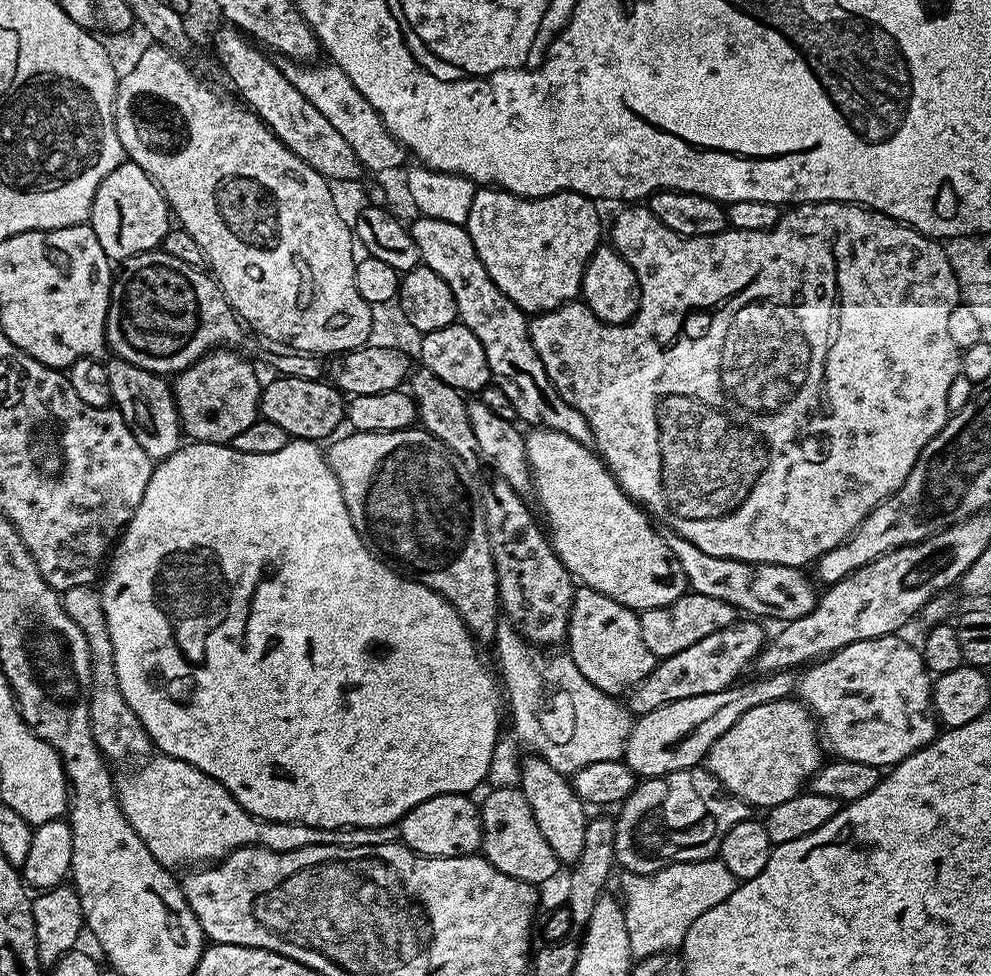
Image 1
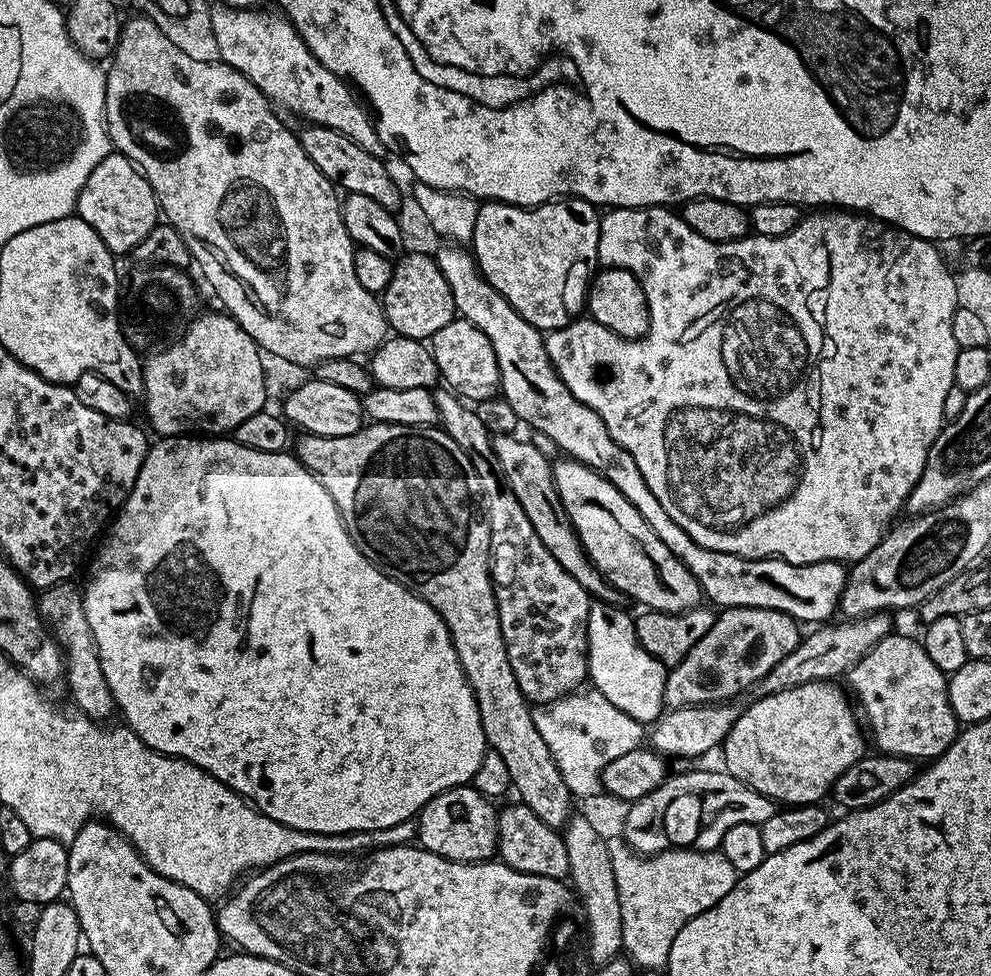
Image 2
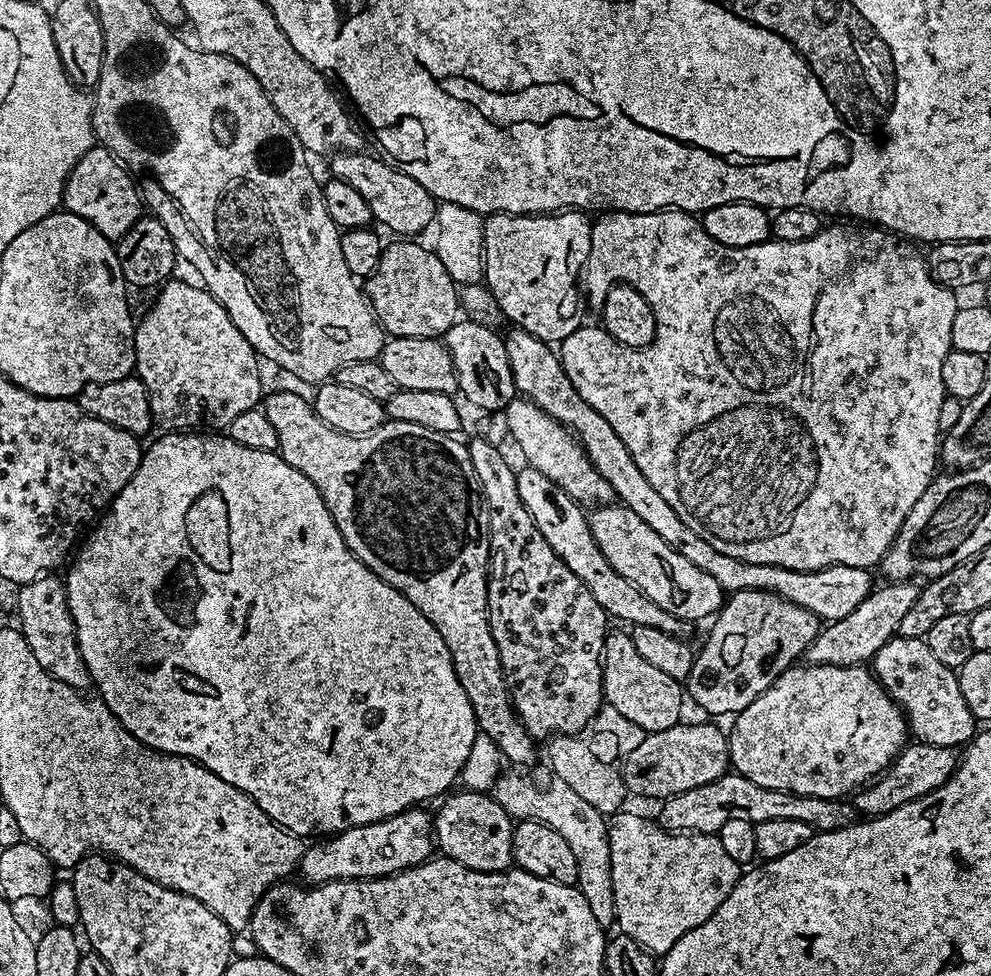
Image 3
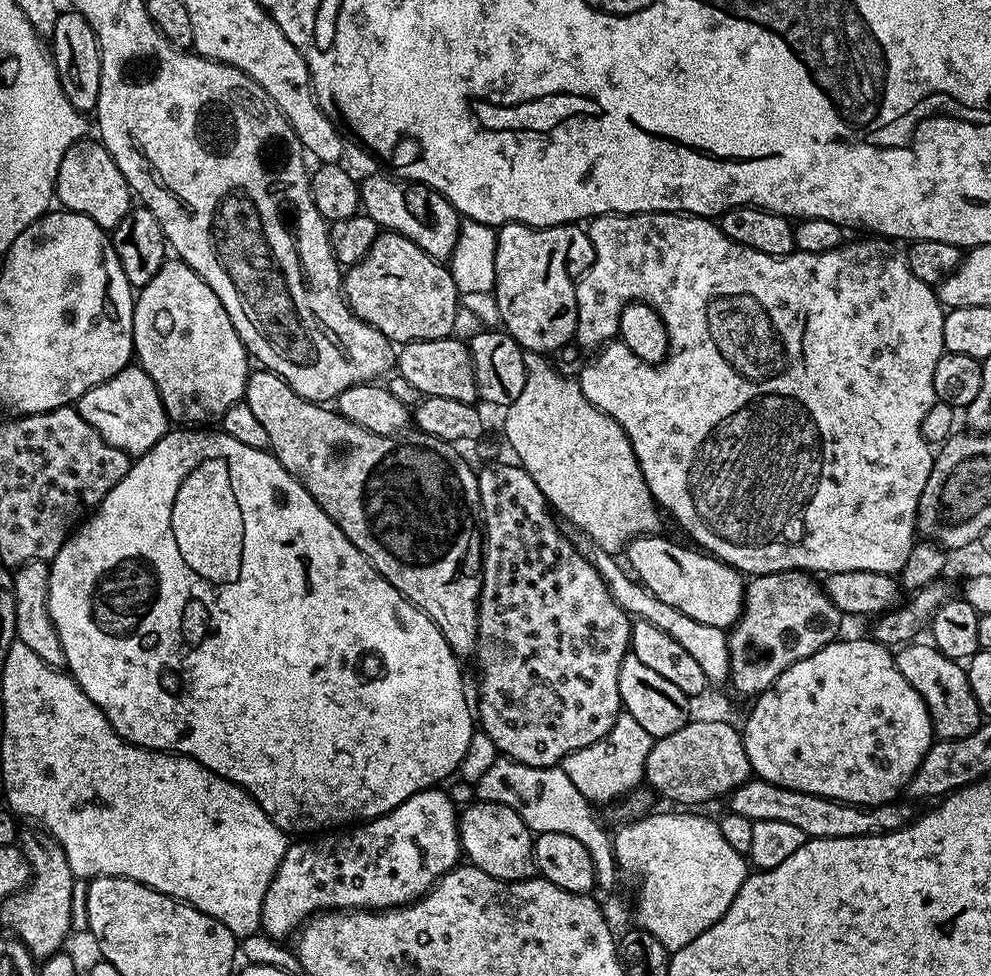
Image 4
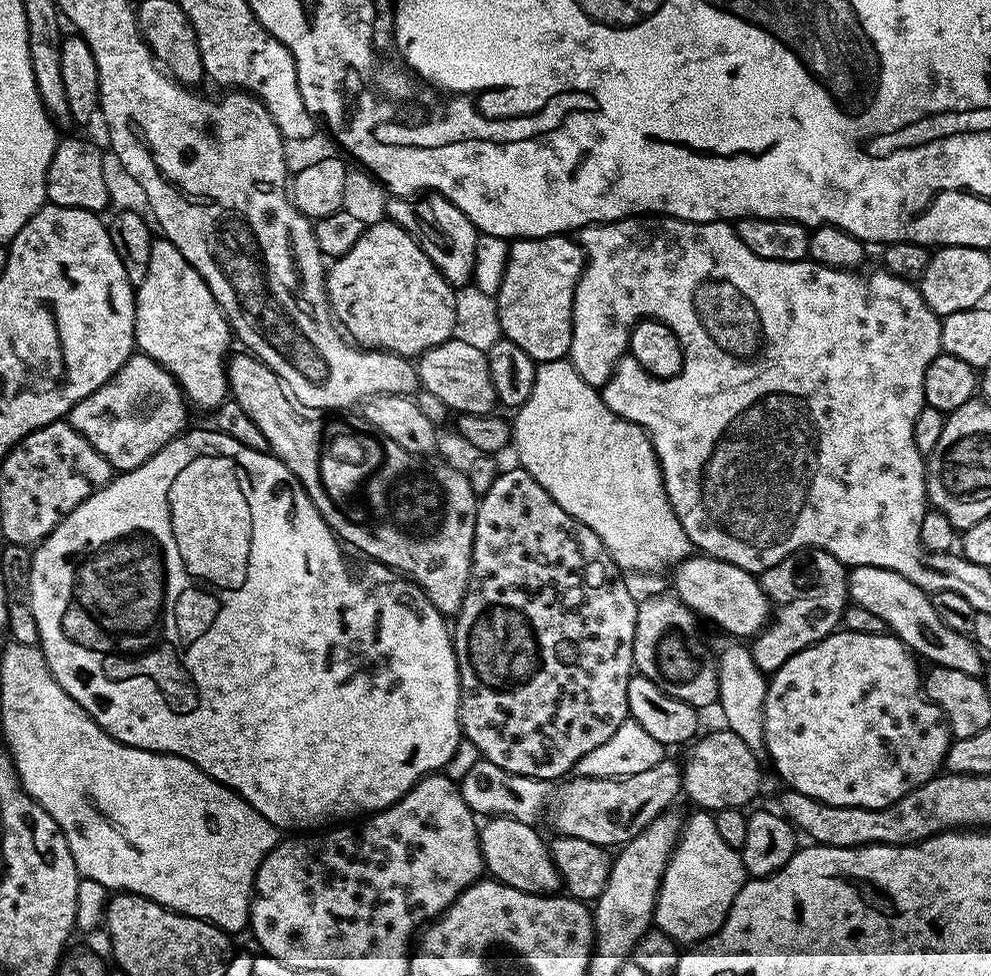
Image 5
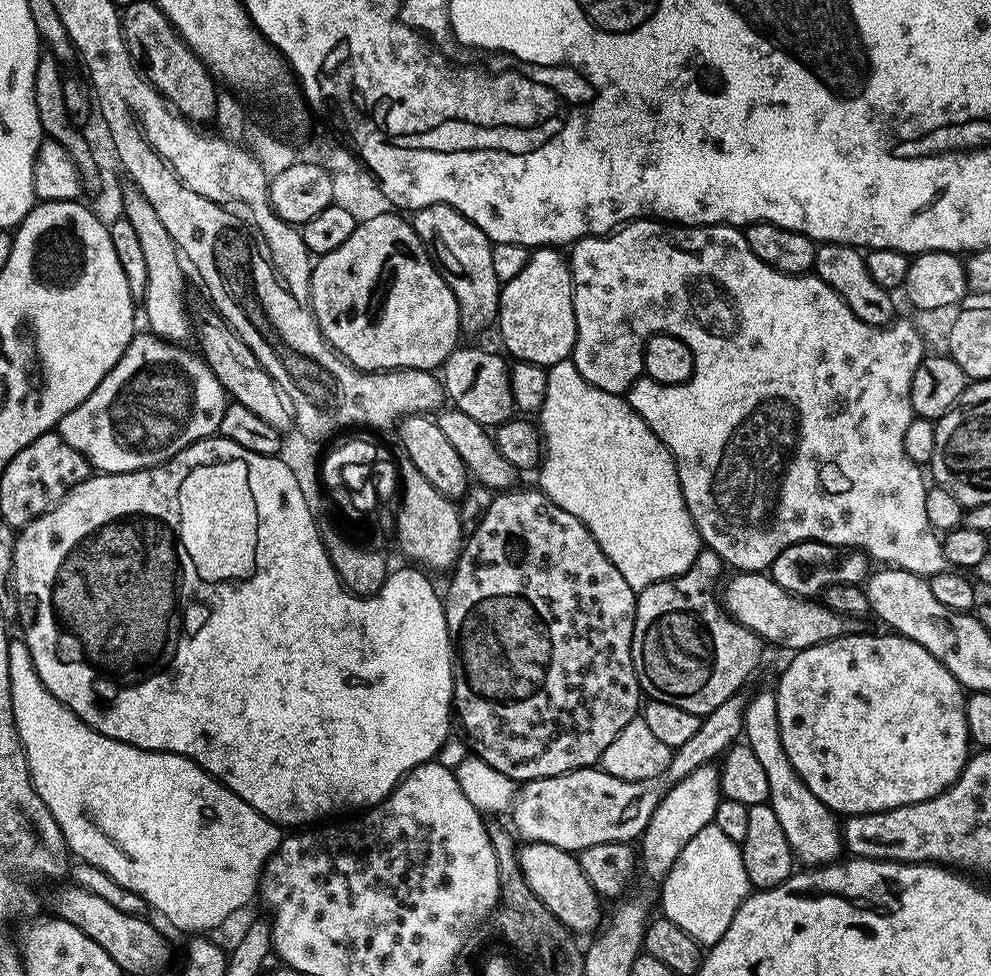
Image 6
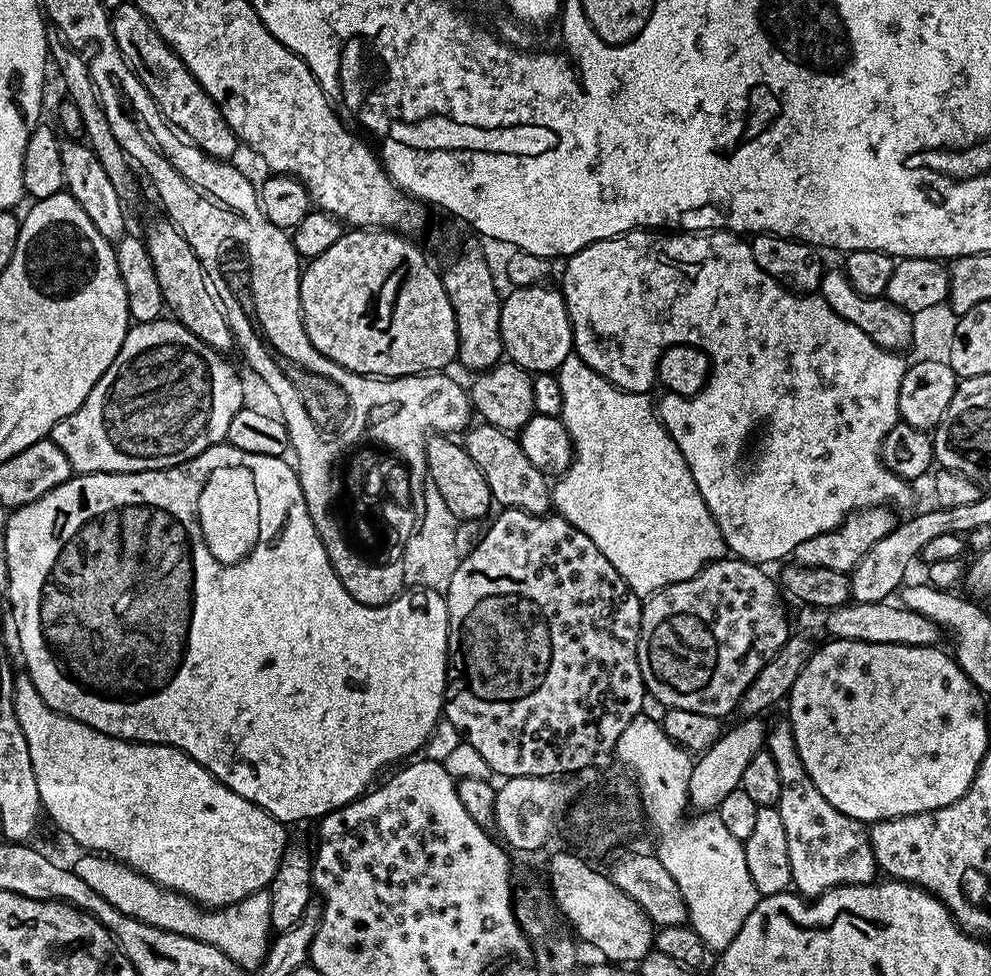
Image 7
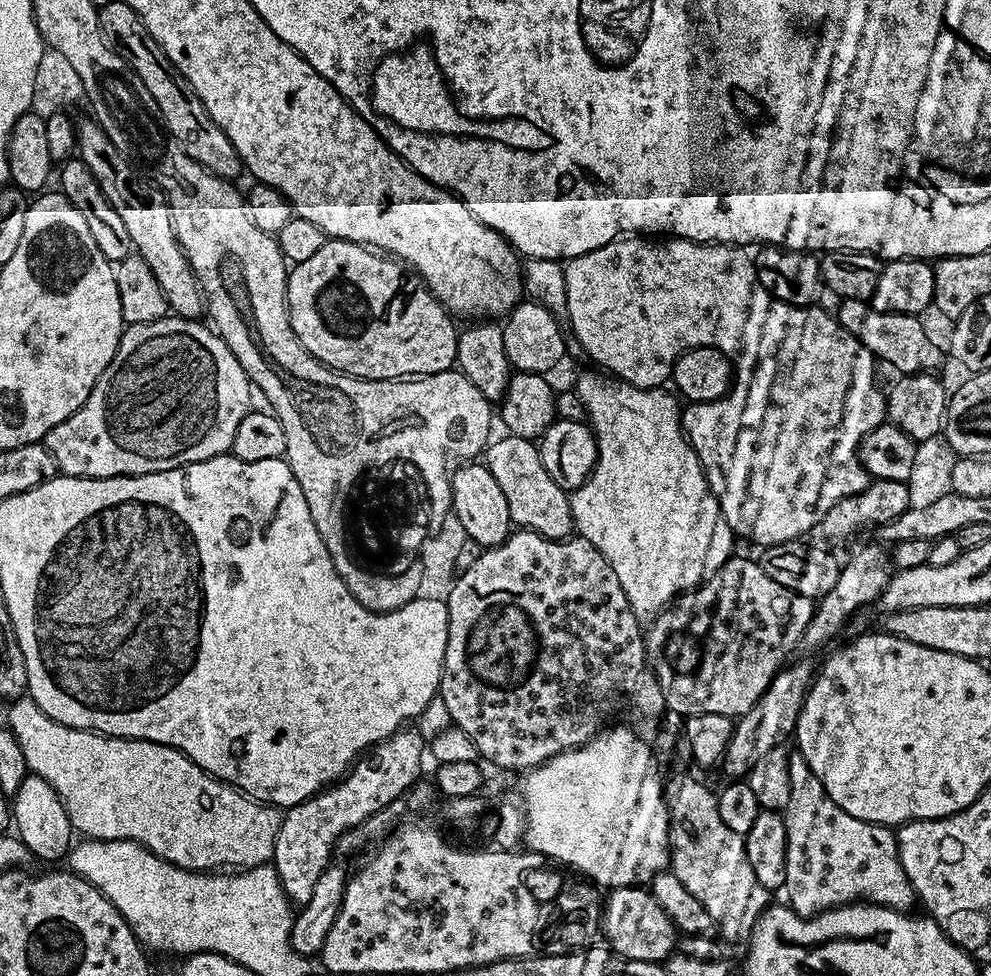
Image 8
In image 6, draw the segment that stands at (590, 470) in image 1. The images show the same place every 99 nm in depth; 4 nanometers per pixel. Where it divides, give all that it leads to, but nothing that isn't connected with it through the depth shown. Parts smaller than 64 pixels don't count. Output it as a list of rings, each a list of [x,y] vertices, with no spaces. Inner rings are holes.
[[[742,571],[732,575],[736,576],[729,575],[723,581],[723,584],[725,583],[724,596],[722,592],[724,609],[738,623],[746,626],[754,634],[758,634],[760,639],[769,645],[781,644],[784,648],[799,650],[849,635],[849,617],[830,610],[823,603],[782,590],[782,586],[778,586],[778,582],[774,582],[771,575],[764,572]]]

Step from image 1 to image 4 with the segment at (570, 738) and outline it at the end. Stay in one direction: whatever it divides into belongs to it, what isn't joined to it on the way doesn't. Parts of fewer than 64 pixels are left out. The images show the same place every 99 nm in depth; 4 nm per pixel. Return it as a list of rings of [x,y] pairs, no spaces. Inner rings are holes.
[[[622,714],[604,739],[582,750],[574,750],[562,761],[562,767],[566,778],[570,778],[574,786],[578,786],[578,790],[589,802],[596,806],[604,803],[607,805],[641,787],[646,758],[653,743],[653,736],[646,734],[646,729],[633,716]]]

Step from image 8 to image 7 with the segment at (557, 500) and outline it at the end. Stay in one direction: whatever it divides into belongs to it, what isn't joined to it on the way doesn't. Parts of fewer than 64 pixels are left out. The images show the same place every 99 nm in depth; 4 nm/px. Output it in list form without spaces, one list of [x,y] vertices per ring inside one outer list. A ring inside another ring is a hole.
[[[476,422],[463,436],[464,449],[470,454],[470,458],[474,458],[478,470],[482,470],[482,478],[486,478],[486,486],[490,486],[493,501],[501,509],[517,508],[535,516],[543,516],[552,508],[549,477],[540,472],[538,466],[533,466],[526,454],[522,454],[522,446],[515,435],[503,432],[493,424]]]

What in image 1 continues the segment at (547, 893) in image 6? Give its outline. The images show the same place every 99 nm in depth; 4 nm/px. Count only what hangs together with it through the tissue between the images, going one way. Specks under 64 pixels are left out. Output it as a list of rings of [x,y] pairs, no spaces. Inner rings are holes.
[[[455,792],[454,794],[446,794],[445,796],[435,796],[426,802],[422,802],[418,806],[414,806],[414,810],[410,810],[398,822],[398,829],[400,828],[399,839],[411,852],[417,852],[419,856],[471,856],[480,852],[480,843],[482,842],[482,822],[480,821],[480,809],[477,801],[472,801],[473,797],[468,794],[461,794]]]

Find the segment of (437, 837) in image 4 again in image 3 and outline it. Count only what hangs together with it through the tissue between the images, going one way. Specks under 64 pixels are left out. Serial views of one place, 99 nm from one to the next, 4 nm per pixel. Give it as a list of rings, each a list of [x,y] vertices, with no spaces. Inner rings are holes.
[[[420,806],[407,808],[404,812],[394,814],[385,820],[379,820],[366,826],[347,828],[345,832],[337,832],[327,838],[317,839],[317,844],[309,843],[304,848],[298,865],[298,872],[305,876],[309,885],[325,884],[331,880],[375,880],[378,876],[390,876],[403,872],[406,868],[415,868],[423,864],[434,852],[434,820],[424,813]]]

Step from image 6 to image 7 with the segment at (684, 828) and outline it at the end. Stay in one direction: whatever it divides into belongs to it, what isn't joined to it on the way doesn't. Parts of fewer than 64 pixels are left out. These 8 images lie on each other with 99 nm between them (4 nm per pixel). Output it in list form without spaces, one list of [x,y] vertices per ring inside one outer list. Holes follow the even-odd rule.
[[[744,718],[737,728],[721,731],[720,736],[693,763],[688,787],[688,802],[697,813],[719,809],[722,798],[740,787],[742,774],[750,766],[750,758],[758,754],[766,744],[766,724],[760,718]]]

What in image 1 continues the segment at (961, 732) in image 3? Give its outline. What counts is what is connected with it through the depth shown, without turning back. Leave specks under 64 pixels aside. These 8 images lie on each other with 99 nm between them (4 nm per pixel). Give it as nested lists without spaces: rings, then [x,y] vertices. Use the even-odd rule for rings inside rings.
[[[893,634],[891,636],[879,636],[878,638],[870,638],[862,642],[854,642],[845,648],[839,648],[833,652],[831,656],[821,659],[819,662],[813,663],[811,666],[805,667],[798,678],[798,699],[813,716],[816,717],[818,731],[822,737],[823,743],[832,751],[833,757],[841,760],[849,760],[850,762],[866,762],[866,766],[874,766],[881,770],[891,769],[893,766],[900,764],[906,758],[910,758],[910,754],[914,754],[918,750],[922,750],[936,739],[938,735],[938,721],[936,718],[936,707],[932,705],[932,686],[934,683],[933,673],[929,672],[928,667],[924,665],[924,653],[919,647],[916,648],[908,640],[903,640],[903,635]]]

